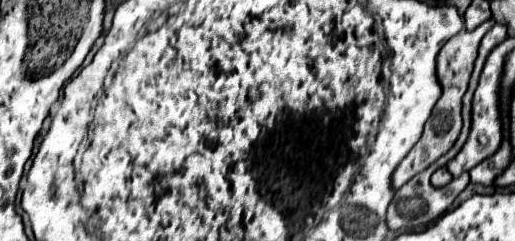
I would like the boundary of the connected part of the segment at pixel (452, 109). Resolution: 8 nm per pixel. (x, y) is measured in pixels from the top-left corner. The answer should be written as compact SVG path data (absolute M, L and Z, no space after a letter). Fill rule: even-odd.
M486 20L484 24L480 24L476 30L468 32L458 32L458 36L454 36L442 50L436 62L436 74L440 76L440 84L442 84L442 96L436 102L436 108L432 110L432 116L428 120L428 124L424 126L424 134L420 138L420 144L416 144L416 148L412 148L412 152L400 162L400 168L396 168L394 176L392 176L392 186L400 188L402 184L406 184L410 178L414 178L418 172L426 170L432 162L436 162L442 154L446 154L454 142L460 136L462 130L462 98L468 90L468 82L474 70L474 62L478 56L478 46L480 40L484 38L484 34L494 26L494 20ZM440 116L440 118L438 118Z

